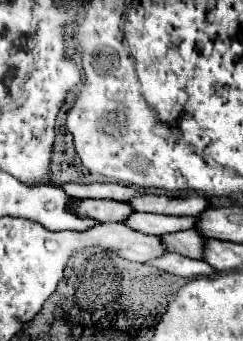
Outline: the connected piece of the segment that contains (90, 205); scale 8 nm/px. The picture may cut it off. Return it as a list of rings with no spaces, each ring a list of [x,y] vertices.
[[[71,198],[69,210],[77,216],[89,216],[97,222],[123,222],[131,214],[131,206],[117,200],[93,200],[93,198]]]

